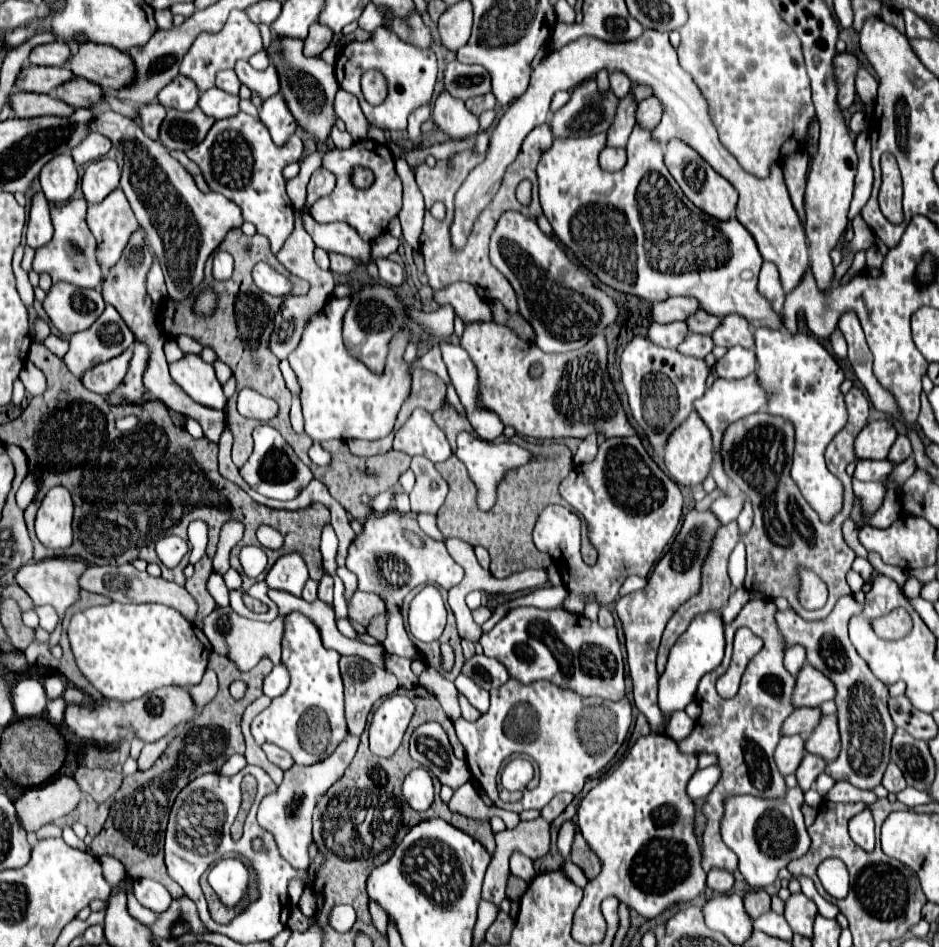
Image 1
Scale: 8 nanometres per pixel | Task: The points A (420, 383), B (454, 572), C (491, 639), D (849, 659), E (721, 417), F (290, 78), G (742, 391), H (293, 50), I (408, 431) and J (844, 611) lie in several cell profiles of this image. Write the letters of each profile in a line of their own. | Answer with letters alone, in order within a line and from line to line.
A
B
C
D J
E G
F H
I

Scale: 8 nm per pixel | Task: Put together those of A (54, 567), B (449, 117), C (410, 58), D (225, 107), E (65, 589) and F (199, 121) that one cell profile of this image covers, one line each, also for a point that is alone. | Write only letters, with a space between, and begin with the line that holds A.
A E
B
C
D
F

